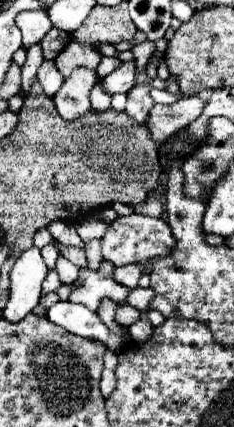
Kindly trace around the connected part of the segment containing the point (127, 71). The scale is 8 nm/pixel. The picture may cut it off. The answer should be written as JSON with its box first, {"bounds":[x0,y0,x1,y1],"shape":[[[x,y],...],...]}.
{"bounds":[100,62,136,94],"shape":[[[124,62],[120,68],[110,72],[108,76],[100,78],[102,88],[108,94],[118,94],[118,92],[128,92],[134,86],[134,66],[136,62]]]}

